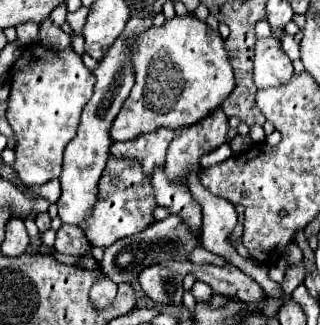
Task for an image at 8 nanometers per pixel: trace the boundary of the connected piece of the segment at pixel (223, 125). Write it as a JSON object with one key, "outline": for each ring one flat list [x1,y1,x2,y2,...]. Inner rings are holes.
{"outline":[[218,106,212,118,204,118,204,122,196,122,196,126,184,126,184,130,174,130,174,140,164,164,168,178,186,182,190,166,198,166,202,154,228,142,228,128,228,116,222,106]]}

